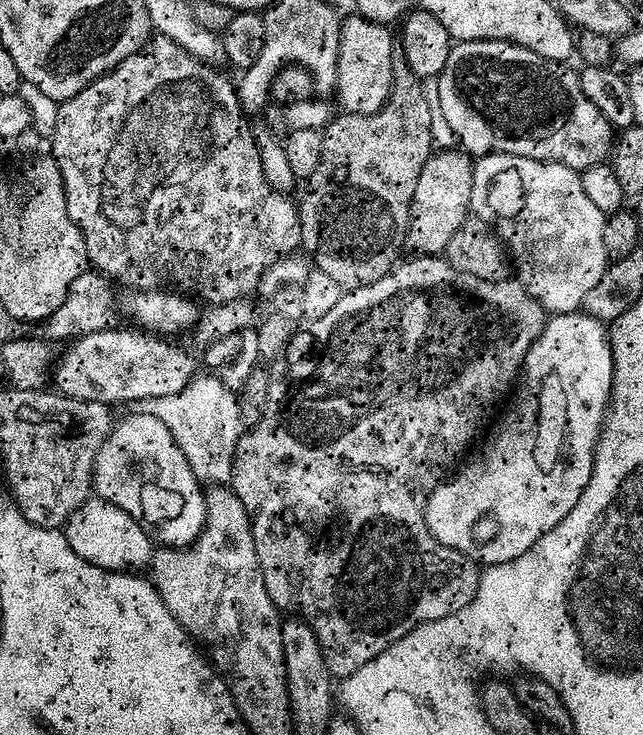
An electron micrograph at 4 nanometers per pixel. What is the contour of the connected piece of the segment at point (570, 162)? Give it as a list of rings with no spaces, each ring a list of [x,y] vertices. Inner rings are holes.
[[[462,40],[453,43],[450,54],[448,55],[448,66],[442,71],[438,79],[435,81],[438,90],[438,102],[442,106],[442,114],[446,118],[446,122],[450,126],[453,137],[458,141],[459,147],[467,152],[473,158],[487,156],[489,152],[505,152],[511,156],[529,156],[531,160],[547,160],[557,164],[564,164],[567,168],[583,170],[592,164],[601,163],[605,159],[604,156],[613,151],[614,148],[614,129],[612,123],[605,118],[598,106],[594,106],[594,102],[590,102],[590,98],[586,98],[586,94],[580,85],[580,77],[575,71],[564,68],[563,63],[547,60],[538,54],[534,54],[529,48],[523,48],[521,44],[513,44],[511,40]],[[452,76],[456,79],[456,84],[460,87],[460,97],[452,96]]]

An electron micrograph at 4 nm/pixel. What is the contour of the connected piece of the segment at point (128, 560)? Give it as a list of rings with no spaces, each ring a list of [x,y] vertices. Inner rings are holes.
[[[89,498],[74,514],[70,514],[62,528],[68,545],[86,562],[99,568],[113,570],[140,570],[151,561],[154,540],[143,524],[126,514],[118,506],[99,498]]]

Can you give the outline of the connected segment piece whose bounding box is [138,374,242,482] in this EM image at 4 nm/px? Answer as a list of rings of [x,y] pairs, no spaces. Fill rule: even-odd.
[[[193,375],[181,392],[169,396],[155,396],[139,401],[138,411],[158,418],[170,430],[182,454],[188,459],[192,473],[214,482],[228,482],[232,478],[232,455],[242,435],[240,401],[237,393],[220,380],[219,375]]]

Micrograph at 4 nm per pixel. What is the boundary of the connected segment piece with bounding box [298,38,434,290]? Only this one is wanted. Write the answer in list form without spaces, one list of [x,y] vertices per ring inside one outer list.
[[[399,38],[392,41],[392,62],[394,65],[392,70],[392,92],[388,95],[388,101],[380,111],[372,112],[369,116],[359,116],[357,112],[339,114],[340,116],[333,115],[322,128],[324,134],[322,138],[322,158],[318,162],[318,167],[314,169],[314,174],[310,174],[310,178],[306,181],[308,193],[301,198],[300,204],[298,200],[300,243],[303,251],[312,252],[313,258],[316,259],[316,262],[314,262],[315,267],[320,269],[323,274],[328,274],[330,278],[334,278],[334,281],[343,290],[373,284],[378,282],[378,278],[382,278],[387,272],[392,271],[398,260],[396,255],[399,254],[400,247],[406,244],[406,237],[409,235],[408,222],[412,218],[412,199],[414,198],[414,186],[418,186],[418,174],[422,174],[422,166],[426,166],[428,157],[434,151],[430,106],[426,102],[424,84],[421,77],[416,76],[414,70],[410,70],[410,62],[406,62],[406,50]]]

